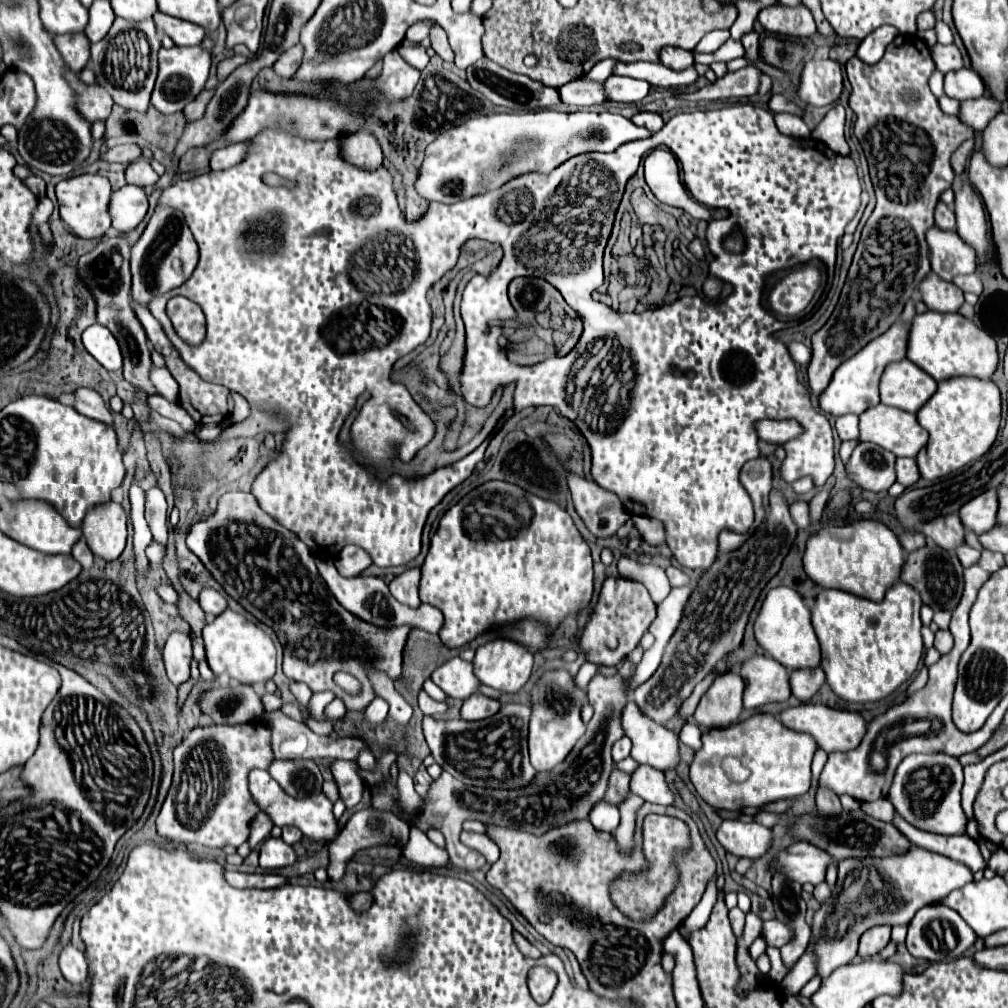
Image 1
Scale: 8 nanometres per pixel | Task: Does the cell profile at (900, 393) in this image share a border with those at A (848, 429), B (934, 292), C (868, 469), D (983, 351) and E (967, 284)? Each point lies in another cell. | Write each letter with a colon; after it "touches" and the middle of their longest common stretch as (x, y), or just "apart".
A: apart
B: apart
C: apart
D: touches (922, 369)
E: apart

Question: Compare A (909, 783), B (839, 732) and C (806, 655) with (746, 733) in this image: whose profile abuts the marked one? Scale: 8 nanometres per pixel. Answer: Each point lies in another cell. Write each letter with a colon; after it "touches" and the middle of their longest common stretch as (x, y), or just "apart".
A: apart
B: touches (798, 731)
C: apart

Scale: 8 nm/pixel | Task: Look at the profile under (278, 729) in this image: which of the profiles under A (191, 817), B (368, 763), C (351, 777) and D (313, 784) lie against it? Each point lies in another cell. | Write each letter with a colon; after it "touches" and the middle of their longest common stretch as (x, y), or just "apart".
A: touches (270, 737)
B: touches (361, 751)
C: touches (344, 759)
D: touches (296, 758)

